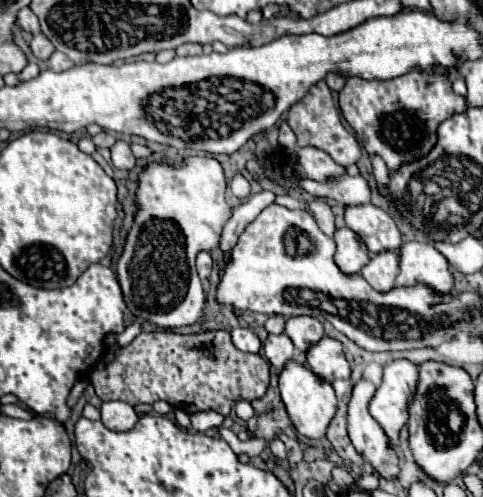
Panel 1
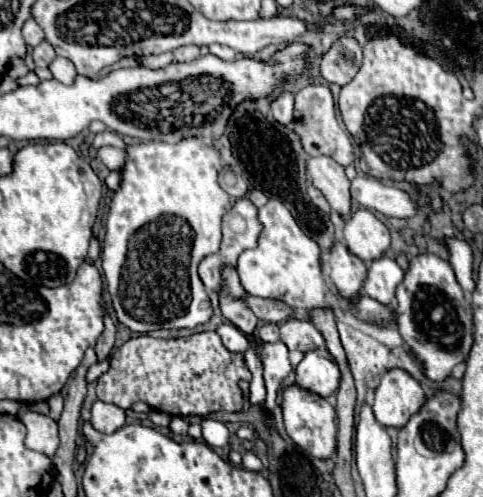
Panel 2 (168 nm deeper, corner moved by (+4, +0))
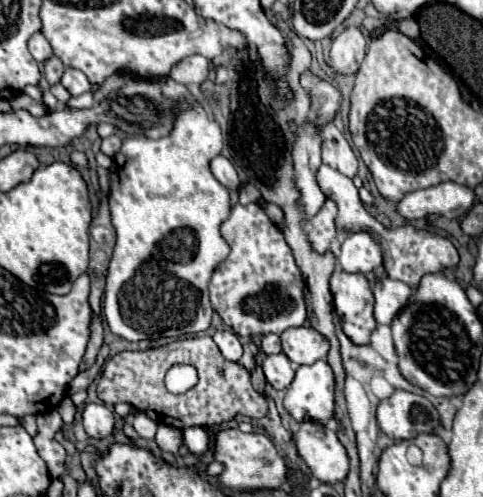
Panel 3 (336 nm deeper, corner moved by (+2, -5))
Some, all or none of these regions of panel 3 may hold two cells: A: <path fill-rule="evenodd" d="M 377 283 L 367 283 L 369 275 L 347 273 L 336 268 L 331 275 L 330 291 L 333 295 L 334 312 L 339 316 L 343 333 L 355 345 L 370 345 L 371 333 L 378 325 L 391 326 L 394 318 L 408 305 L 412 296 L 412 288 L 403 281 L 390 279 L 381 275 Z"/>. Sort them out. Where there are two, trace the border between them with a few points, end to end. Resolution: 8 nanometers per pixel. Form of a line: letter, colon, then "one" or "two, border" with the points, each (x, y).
A: two, border (372, 283), (370, 287), (373, 296), (373, 315), (377, 323)

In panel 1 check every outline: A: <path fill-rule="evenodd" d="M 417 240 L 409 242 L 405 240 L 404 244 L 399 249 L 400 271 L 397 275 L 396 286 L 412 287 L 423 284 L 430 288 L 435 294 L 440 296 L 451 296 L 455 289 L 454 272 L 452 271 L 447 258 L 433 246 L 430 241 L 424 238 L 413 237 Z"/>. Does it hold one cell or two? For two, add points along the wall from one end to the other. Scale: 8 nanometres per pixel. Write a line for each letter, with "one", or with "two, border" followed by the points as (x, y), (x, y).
A: one

